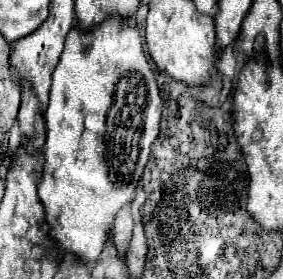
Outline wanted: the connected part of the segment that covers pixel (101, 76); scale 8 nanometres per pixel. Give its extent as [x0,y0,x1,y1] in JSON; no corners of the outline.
[38,18,162,262]

